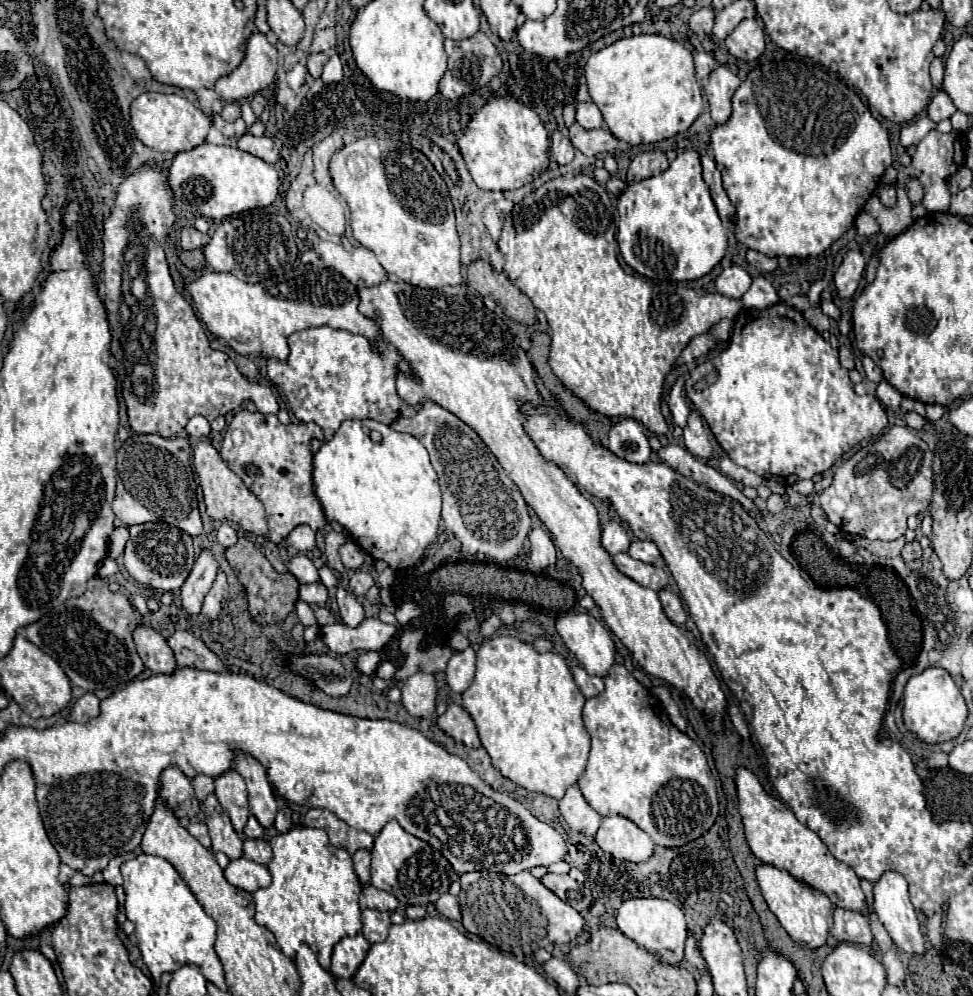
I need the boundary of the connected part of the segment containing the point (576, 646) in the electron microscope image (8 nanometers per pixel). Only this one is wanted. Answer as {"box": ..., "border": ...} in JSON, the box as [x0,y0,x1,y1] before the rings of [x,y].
{"box":[556,613,616,675],"border":[[[564,613],[556,621],[556,629],[588,675],[608,675],[608,669],[614,665],[616,647],[610,631],[600,621],[590,615]]]}

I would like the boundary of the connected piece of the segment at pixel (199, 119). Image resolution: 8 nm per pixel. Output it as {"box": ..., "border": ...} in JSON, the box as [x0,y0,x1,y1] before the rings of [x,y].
{"box":[130,93,212,153],"border":[[[142,93],[132,101],[130,109],[130,125],[136,137],[150,149],[160,153],[180,153],[190,151],[206,141],[208,129],[212,127],[210,119],[204,115],[200,107],[190,103],[180,95],[164,95],[164,93]]]}

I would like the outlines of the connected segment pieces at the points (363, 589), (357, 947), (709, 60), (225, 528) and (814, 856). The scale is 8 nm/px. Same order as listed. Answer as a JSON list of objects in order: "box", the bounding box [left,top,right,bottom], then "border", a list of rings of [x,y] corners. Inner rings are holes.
[{"box":[348,569,374,595],"border":[[[358,569],[358,571],[354,571],[354,573],[350,575],[348,589],[350,589],[350,593],[354,593],[354,595],[366,595],[372,585],[374,585],[372,575],[366,573],[366,571],[362,571],[362,569]]]},{"box":[332,933,370,977],"border":[[[358,933],[356,937],[344,937],[334,945],[332,953],[332,973],[336,977],[352,977],[362,965],[370,943]]]},{"box":[694,53,716,77],"border":[[[696,53],[694,63],[696,63],[696,77],[708,77],[708,73],[716,67],[714,57],[708,53]],[[704,71],[706,71],[706,75],[704,75]]]},{"box":[216,525,238,547],"border":[[[220,525],[216,537],[218,537],[218,541],[220,541],[224,547],[230,547],[230,545],[234,545],[234,543],[238,541],[238,535],[236,535],[234,527],[230,527],[230,525]]]},{"box":[736,767,866,911],"border":[[[736,767],[736,787],[738,787],[738,801],[740,801],[740,815],[744,823],[744,833],[752,853],[778,869],[788,871],[796,879],[808,883],[814,889],[824,891],[836,907],[852,909],[852,911],[866,911],[864,893],[860,889],[860,879],[856,877],[854,869],[838,859],[832,857],[828,847],[820,841],[820,837],[802,825],[794,813],[778,799],[770,797],[756,775],[744,767]]]}]

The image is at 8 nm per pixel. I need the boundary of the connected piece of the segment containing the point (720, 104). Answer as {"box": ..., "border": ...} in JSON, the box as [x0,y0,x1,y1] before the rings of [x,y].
{"box":[704,65,742,125],"border":[[[718,65],[710,73],[708,81],[704,83],[704,93],[710,103],[710,113],[712,113],[714,123],[720,125],[730,119],[730,113],[732,113],[730,101],[732,101],[734,91],[740,87],[740,83],[742,81],[724,65]]]}

